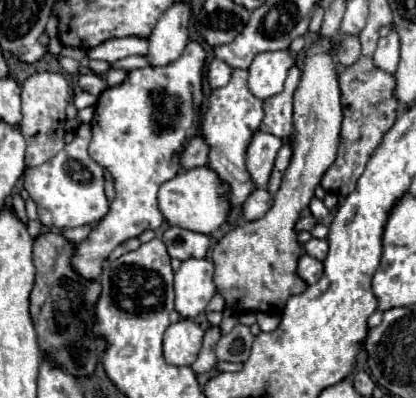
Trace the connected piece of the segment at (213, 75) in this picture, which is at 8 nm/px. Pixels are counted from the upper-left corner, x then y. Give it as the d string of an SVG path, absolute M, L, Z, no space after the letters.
M214 59L208 67L208 83L212 89L216 87L224 87L232 77L232 69L230 65L226 65L226 61L222 59Z

